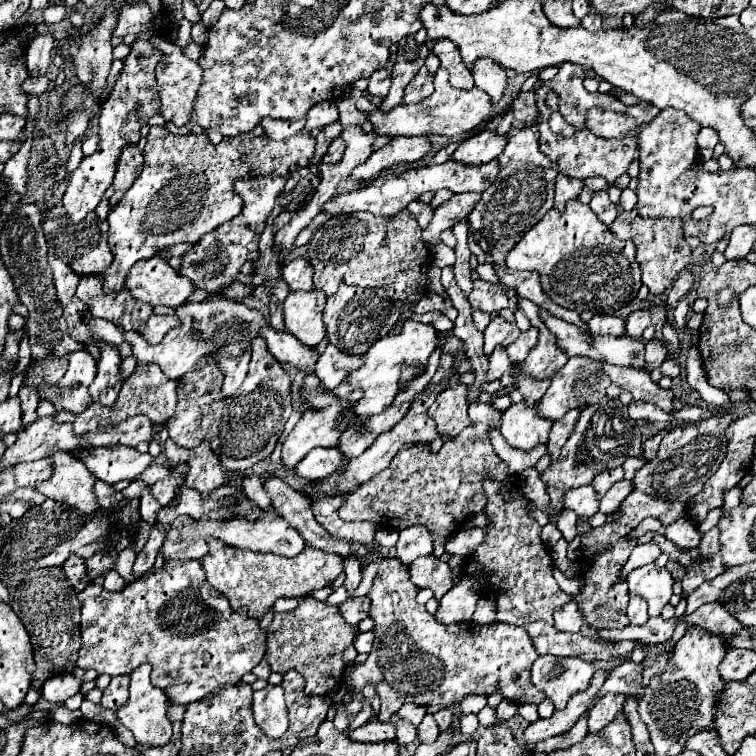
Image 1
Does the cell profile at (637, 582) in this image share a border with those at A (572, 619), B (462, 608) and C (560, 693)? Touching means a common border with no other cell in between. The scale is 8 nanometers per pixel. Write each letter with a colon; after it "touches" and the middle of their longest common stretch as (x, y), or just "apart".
A: apart
B: apart
C: apart

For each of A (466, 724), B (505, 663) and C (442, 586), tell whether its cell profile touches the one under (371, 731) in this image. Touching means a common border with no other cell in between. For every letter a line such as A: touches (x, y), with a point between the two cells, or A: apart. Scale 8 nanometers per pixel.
A: apart
B: touches (382, 721)
C: apart

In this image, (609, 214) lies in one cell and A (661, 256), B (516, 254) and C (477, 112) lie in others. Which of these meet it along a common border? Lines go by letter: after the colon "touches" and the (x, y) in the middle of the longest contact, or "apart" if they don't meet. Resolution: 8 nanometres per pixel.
A: touches (615, 218)
B: touches (597, 216)
C: apart

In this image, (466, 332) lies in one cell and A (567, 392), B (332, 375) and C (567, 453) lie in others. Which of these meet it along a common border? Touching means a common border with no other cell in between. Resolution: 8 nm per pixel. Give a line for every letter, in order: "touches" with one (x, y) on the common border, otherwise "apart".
A: apart
B: apart
C: apart

